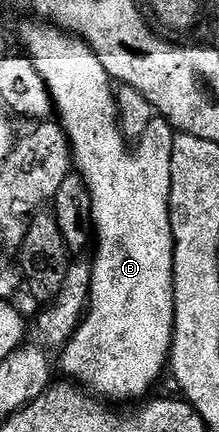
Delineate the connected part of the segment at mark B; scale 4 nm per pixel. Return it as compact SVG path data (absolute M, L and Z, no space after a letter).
M35 22L36 24L24 24L20 28L20 40L24 43L23 51L26 53L29 60L32 61L32 65L38 70L38 74L42 74L42 78L46 82L46 86L50 90L50 94L52 95L52 103L54 105L55 115L58 117L59 123L62 125L64 132L69 138L70 147L72 150L72 158L74 161L75 171L83 178L86 182L86 186L90 190L90 202L92 203L92 226L94 229L94 248L96 244L96 257L90 260L92 266L92 295L88 302L88 307L86 309L86 315L81 319L80 324L76 327L76 332L68 339L67 344L63 345L62 351L64 352L60 356L60 364L58 360L58 368L65 372L67 379L72 382L79 382L85 389L91 390L97 397L103 398L108 402L116 402L112 400L136 400L135 402L140 402L145 399L149 395L148 391L151 390L152 387L156 384L156 379L159 378L160 375L165 375L166 369L170 364L170 353L172 350L172 335L174 334L174 274L172 271L174 270L174 262L172 261L172 255L174 254L174 234L172 233L172 227L170 226L170 186L172 185L172 179L170 178L170 158L172 157L172 147L174 146L174 129L171 124L168 123L167 120L163 118L157 118L150 122L150 130L146 130L146 134L142 134L142 138L135 145L136 148L131 152L129 145L126 143L124 136L120 133L120 118L116 111L116 97L114 95L114 84L113 81L106 74L106 70L102 66L102 62L98 62L98 58L94 53L90 50L90 46L84 43L83 40L77 38L72 34L65 34L60 31L59 28L55 26L49 26L44 22Z

